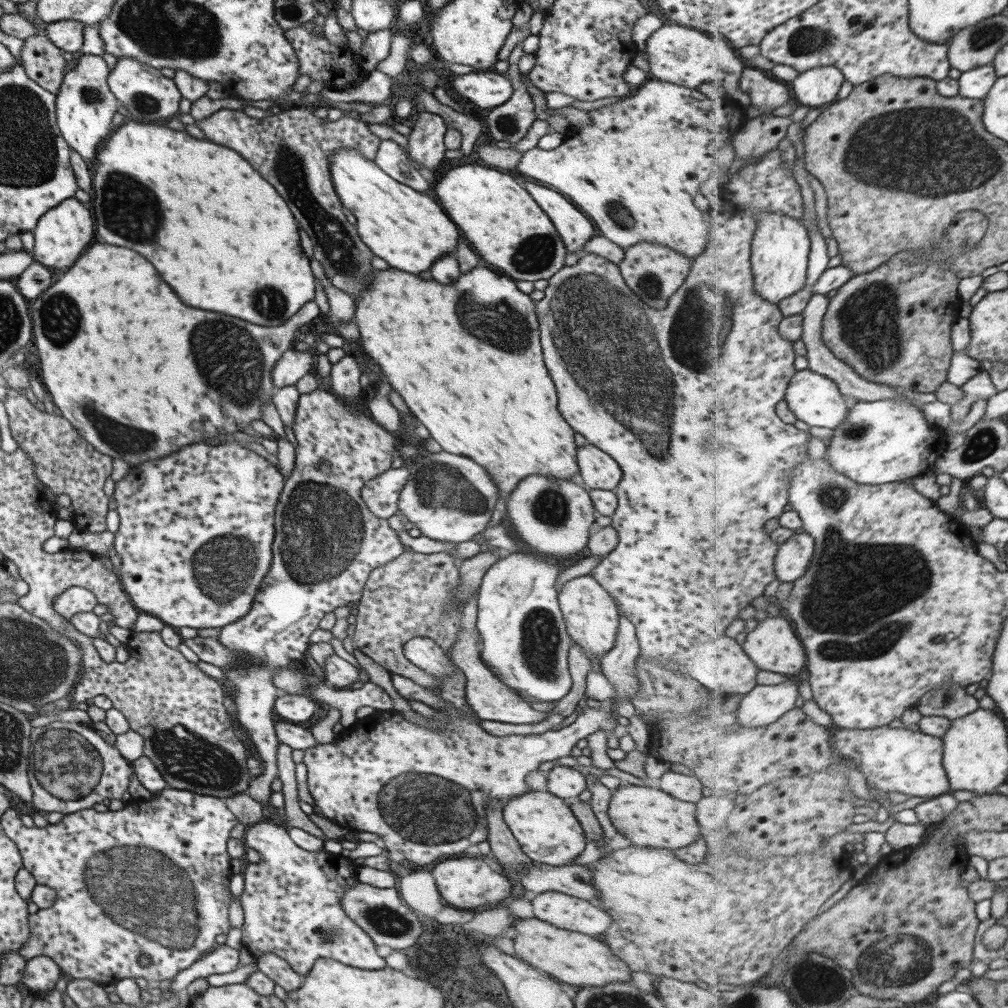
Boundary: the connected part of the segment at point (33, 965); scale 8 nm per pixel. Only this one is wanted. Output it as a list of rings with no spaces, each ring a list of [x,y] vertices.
[[[34,956],[24,961],[23,976],[20,982],[25,984],[27,988],[33,993],[39,992],[39,995],[44,995],[51,992],[54,988],[54,984],[59,976],[62,976],[60,968],[49,958],[48,956]]]

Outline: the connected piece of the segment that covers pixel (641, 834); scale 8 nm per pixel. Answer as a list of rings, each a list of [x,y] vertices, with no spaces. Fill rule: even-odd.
[[[629,779],[612,790],[606,813],[616,832],[627,838],[631,845],[673,850],[691,844],[699,836],[693,804],[675,800],[661,790]]]

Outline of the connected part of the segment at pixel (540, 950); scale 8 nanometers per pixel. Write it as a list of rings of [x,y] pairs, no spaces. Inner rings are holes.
[[[533,916],[521,918],[517,922],[511,922],[515,930],[513,932],[513,948],[519,958],[543,972],[547,972],[556,981],[565,982],[572,986],[603,986],[613,981],[629,983],[631,970],[627,965],[613,956],[608,946],[590,936],[583,936],[578,932],[559,930],[551,924],[545,924]]]

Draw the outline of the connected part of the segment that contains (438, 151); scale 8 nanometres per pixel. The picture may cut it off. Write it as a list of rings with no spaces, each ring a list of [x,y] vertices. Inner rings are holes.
[[[420,112],[406,137],[405,152],[411,161],[433,172],[443,158],[446,123],[435,113]]]

